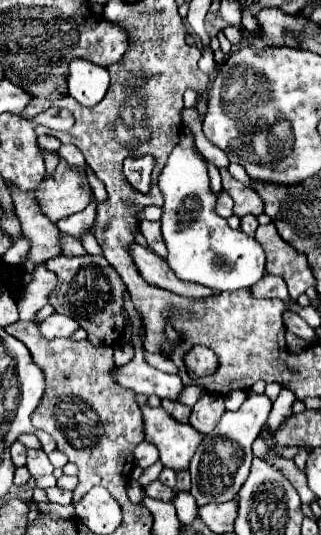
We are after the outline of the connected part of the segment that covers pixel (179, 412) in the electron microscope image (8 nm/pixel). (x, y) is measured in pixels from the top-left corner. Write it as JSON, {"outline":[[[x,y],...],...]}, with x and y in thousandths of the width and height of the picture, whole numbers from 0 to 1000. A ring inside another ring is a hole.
{"outline":[[[505,748],[505,763],[542,781],[555,785],[561,793],[579,793],[586,789],[586,778],[592,778],[592,759],[579,755],[561,755],[561,751],[523,751],[523,748]]]}

